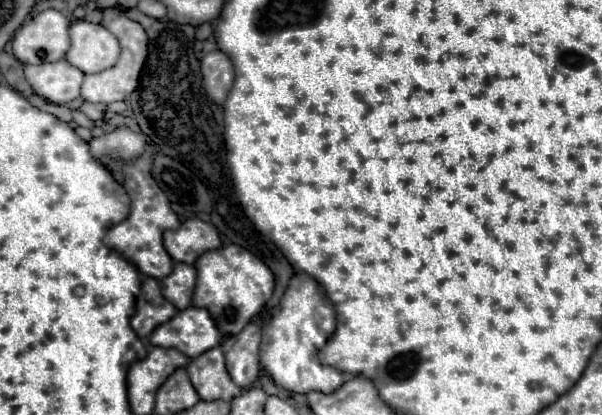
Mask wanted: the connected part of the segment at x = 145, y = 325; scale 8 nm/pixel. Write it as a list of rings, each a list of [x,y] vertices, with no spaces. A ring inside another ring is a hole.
[[[145,278],[141,284],[141,294],[137,296],[137,312],[131,318],[131,328],[139,338],[145,338],[155,330],[155,326],[167,322],[177,312],[171,302],[161,294],[161,288],[155,278]]]

